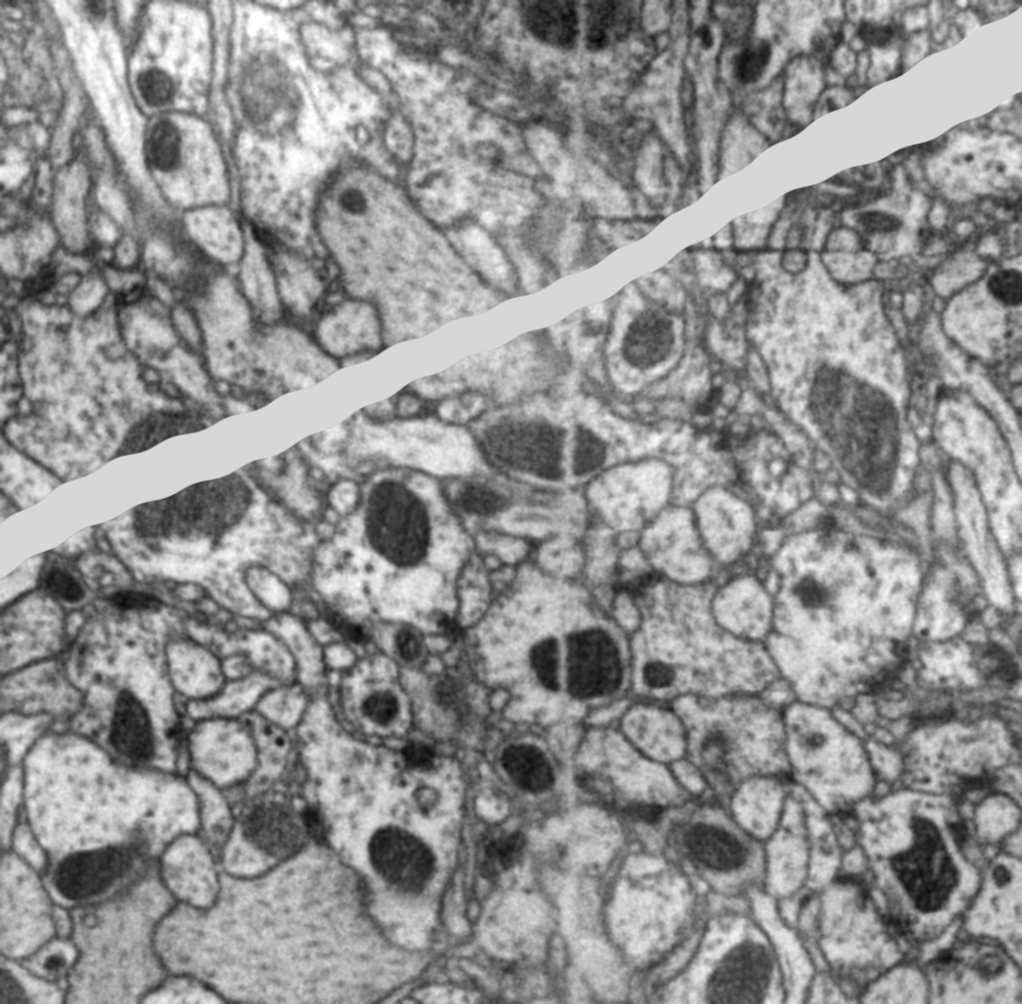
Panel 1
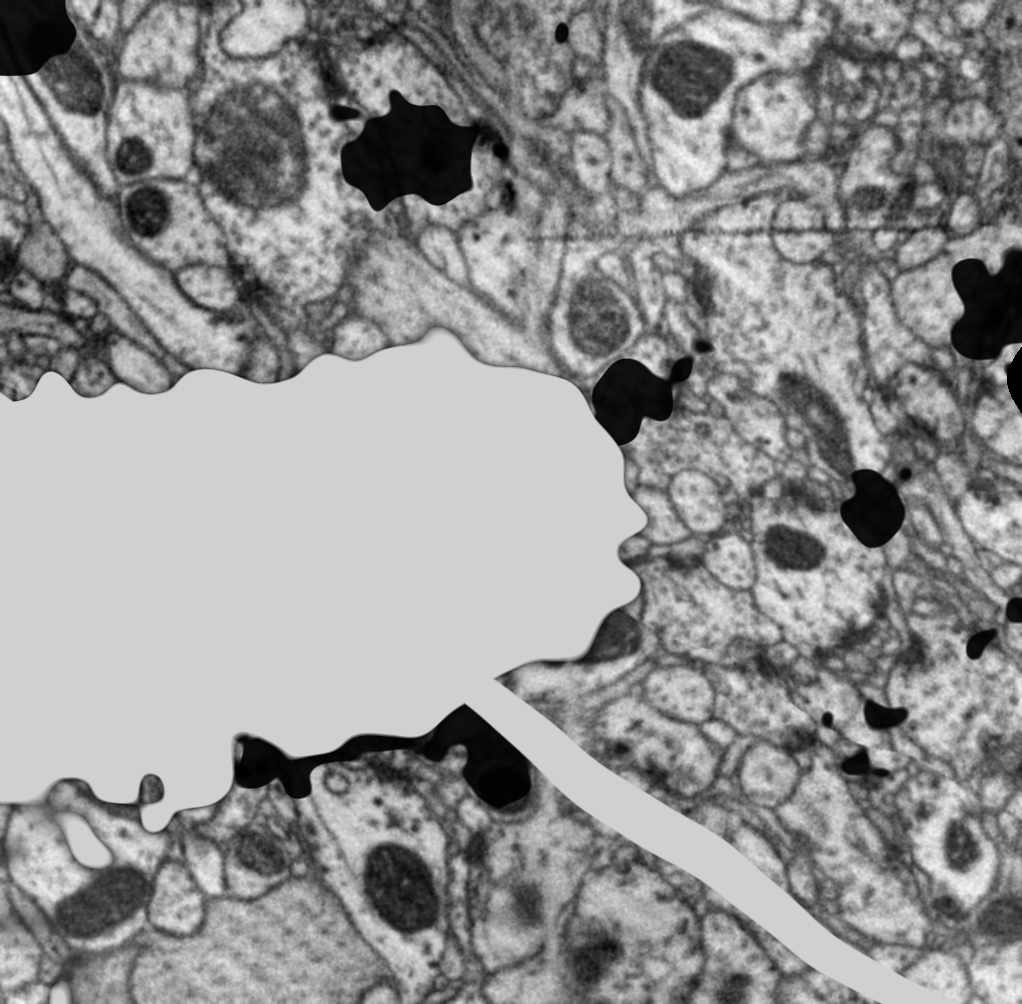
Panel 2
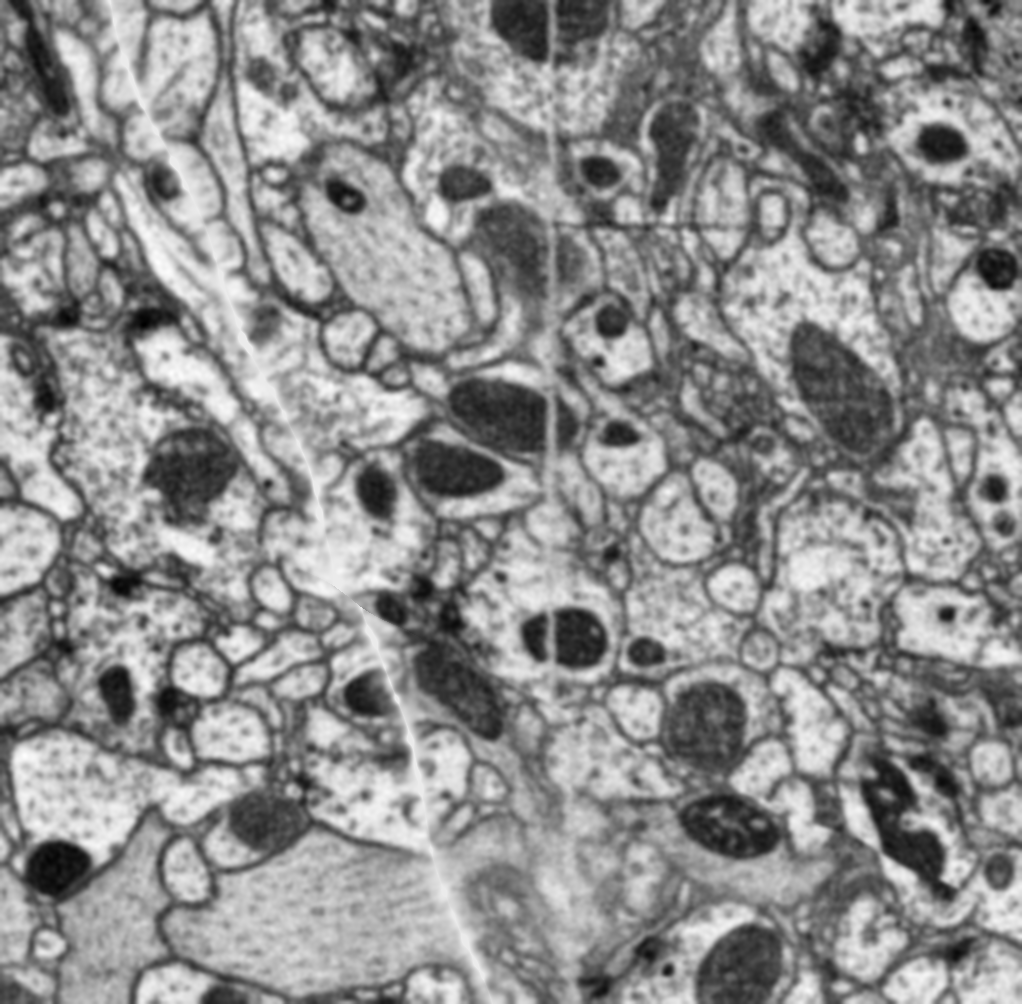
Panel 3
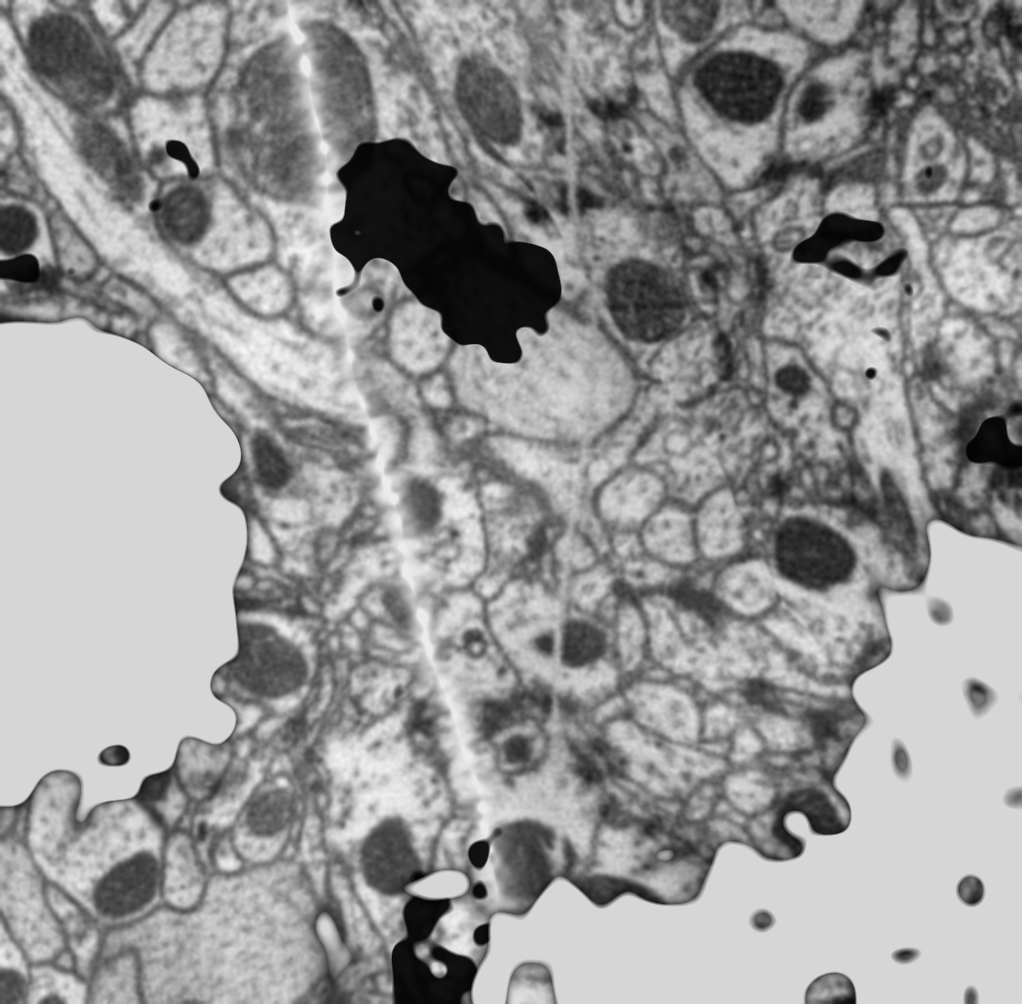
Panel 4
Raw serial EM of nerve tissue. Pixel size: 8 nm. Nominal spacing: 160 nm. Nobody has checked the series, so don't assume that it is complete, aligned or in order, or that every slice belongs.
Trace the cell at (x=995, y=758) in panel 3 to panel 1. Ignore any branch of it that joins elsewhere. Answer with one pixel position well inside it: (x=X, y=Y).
(x=998, y=817)

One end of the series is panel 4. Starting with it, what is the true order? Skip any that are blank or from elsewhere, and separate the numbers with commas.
4, 2, 1, 3

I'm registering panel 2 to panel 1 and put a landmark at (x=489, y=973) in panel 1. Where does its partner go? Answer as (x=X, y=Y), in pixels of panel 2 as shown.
(x=479, y=987)

